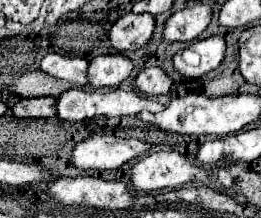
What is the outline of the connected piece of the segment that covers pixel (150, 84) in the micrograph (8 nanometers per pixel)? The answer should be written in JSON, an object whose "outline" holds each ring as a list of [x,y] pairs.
{"outline":[[[160,67],[142,69],[134,79],[134,87],[146,95],[166,95],[170,91],[170,85],[172,79]]]}

